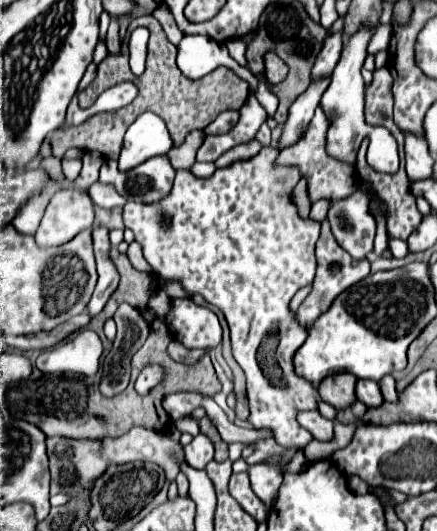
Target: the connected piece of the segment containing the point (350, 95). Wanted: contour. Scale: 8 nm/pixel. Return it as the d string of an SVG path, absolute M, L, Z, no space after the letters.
M360 29L356 35L350 37L346 47L342 49L342 57L340 57L336 69L332 71L330 85L320 99L320 107L330 121L330 127L326 131L326 153L330 157L334 157L342 163L350 163L350 165L356 165L358 147L360 147L362 139L368 137L372 131L372 127L364 121L364 87L366 85L360 75L360 69L366 59L366 45L370 41L370 35L372 35L370 29Z

